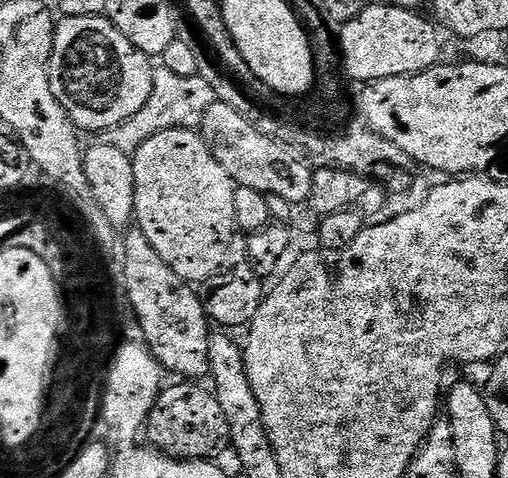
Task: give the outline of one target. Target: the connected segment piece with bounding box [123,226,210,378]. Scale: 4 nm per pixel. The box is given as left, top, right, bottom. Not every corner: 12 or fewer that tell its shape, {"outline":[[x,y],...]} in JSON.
{"outline":[[140,227],[123,290],[152,357],[207,377],[210,320]]}

